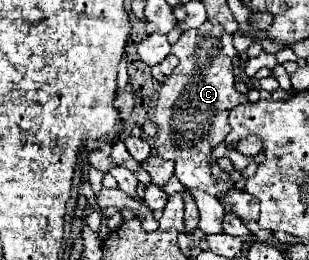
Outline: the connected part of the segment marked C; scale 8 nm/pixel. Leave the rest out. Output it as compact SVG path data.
M208 24L208 28L186 30L180 40L172 44L172 54L178 56L180 64L162 84L154 116L158 126L156 154L174 162L174 174L184 188L202 190L206 194L220 194L226 190L226 184L230 184L212 176L210 152L222 144L230 132L230 110L248 100L246 94L240 94L234 86L234 66L232 60L222 54L220 36L222 28Z

